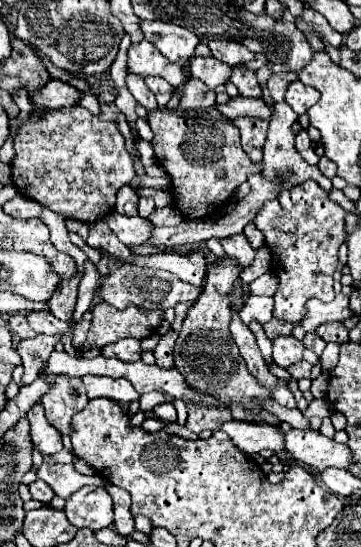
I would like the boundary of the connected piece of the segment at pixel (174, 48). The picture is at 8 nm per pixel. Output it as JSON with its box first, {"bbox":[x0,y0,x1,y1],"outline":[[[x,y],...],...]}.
{"bbox":[141,20,199,62],"outline":[[[143,20],[141,30],[145,34],[145,40],[155,44],[155,48],[163,56],[167,56],[171,62],[191,58],[195,52],[195,46],[199,44],[199,38],[193,32],[189,32],[187,28],[181,28],[177,24]]]}

